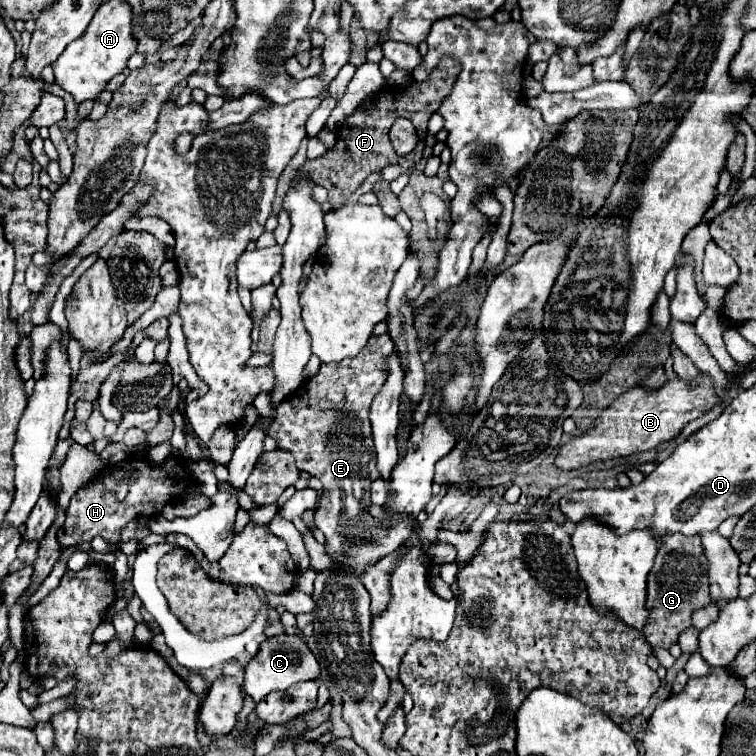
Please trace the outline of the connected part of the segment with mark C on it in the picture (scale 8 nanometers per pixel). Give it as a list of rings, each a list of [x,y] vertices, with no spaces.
[[[282,633],[282,635],[266,639],[260,645],[258,653],[254,655],[254,659],[246,665],[242,691],[244,691],[244,695],[252,697],[258,703],[272,691],[288,689],[290,685],[300,683],[300,681],[318,679],[318,675],[320,675],[320,665],[316,661],[314,653],[308,649],[308,645],[300,639],[300,635],[286,635],[286,633]]]

